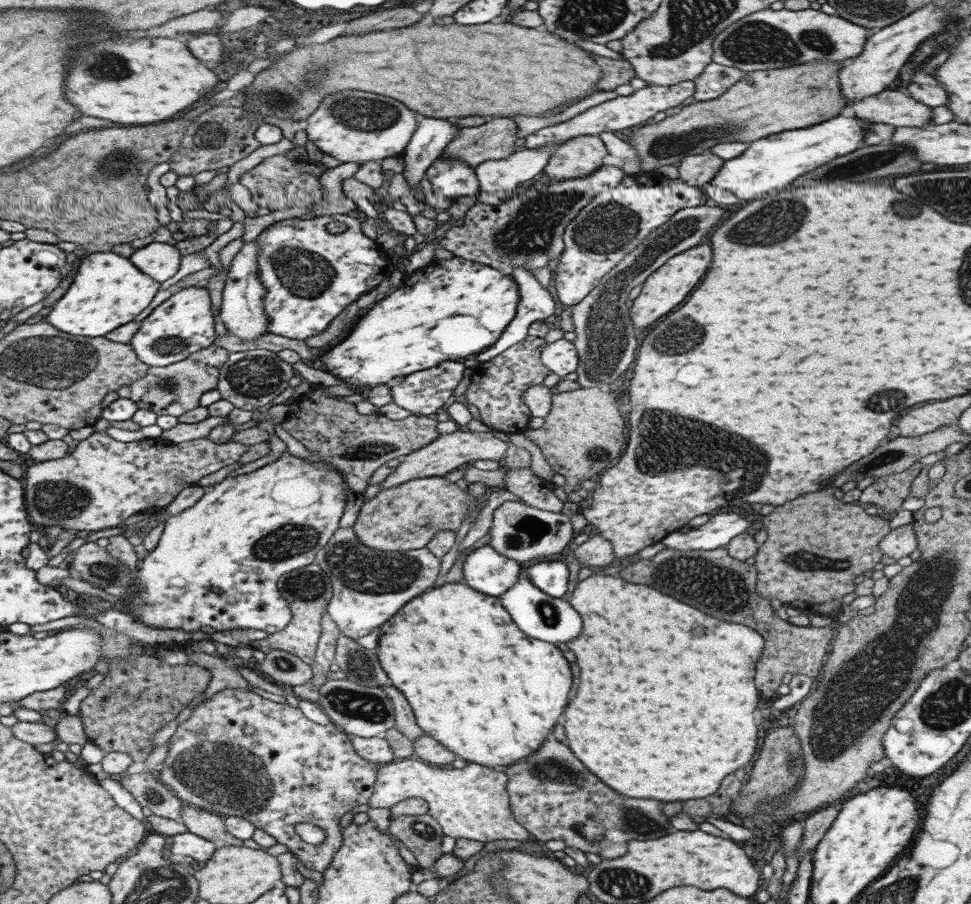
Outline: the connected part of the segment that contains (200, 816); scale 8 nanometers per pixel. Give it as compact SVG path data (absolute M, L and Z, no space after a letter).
M192 805L180 810L179 822L186 827L186 831L204 840L209 840L216 846L239 846L239 841L231 841L230 835L225 831L222 816L209 814Z

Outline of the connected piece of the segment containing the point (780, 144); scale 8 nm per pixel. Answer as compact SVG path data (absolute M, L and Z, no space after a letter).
M845 112L825 120L820 124L797 130L785 130L766 136L764 139L754 140L741 155L732 159L725 159L717 171L717 175L709 181L713 186L719 186L734 194L739 200L755 200L763 197L767 190L783 188L799 174L817 168L833 160L835 156L843 156L853 152L863 134L863 122L845 115Z

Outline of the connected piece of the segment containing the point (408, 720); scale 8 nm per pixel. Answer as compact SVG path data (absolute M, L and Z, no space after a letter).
M391 684L381 685L380 689L383 690L383 694L391 700L394 710L395 728L411 742L413 742L415 737L425 734L421 728L417 726L411 707L405 700L405 697L401 695L401 692Z

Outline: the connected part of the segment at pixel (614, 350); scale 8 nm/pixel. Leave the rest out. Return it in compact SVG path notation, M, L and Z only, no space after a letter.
M707 202L701 206L685 207L677 211L667 222L657 226L653 232L649 232L640 244L633 248L629 254L625 254L607 274L601 276L591 292L582 298L571 309L571 320L575 327L576 338L572 344L576 348L578 357L578 366L576 369L577 379L580 388L594 388L601 385L607 387L609 382L613 382L617 376L626 370L635 360L635 350L637 350L637 336L633 324L629 318L629 299L627 294L633 286L641 284L650 272L653 272L658 266L661 266L668 258L675 254L683 252L688 248L699 245L699 240L710 228L714 229L721 223L725 217L725 208L717 204Z

